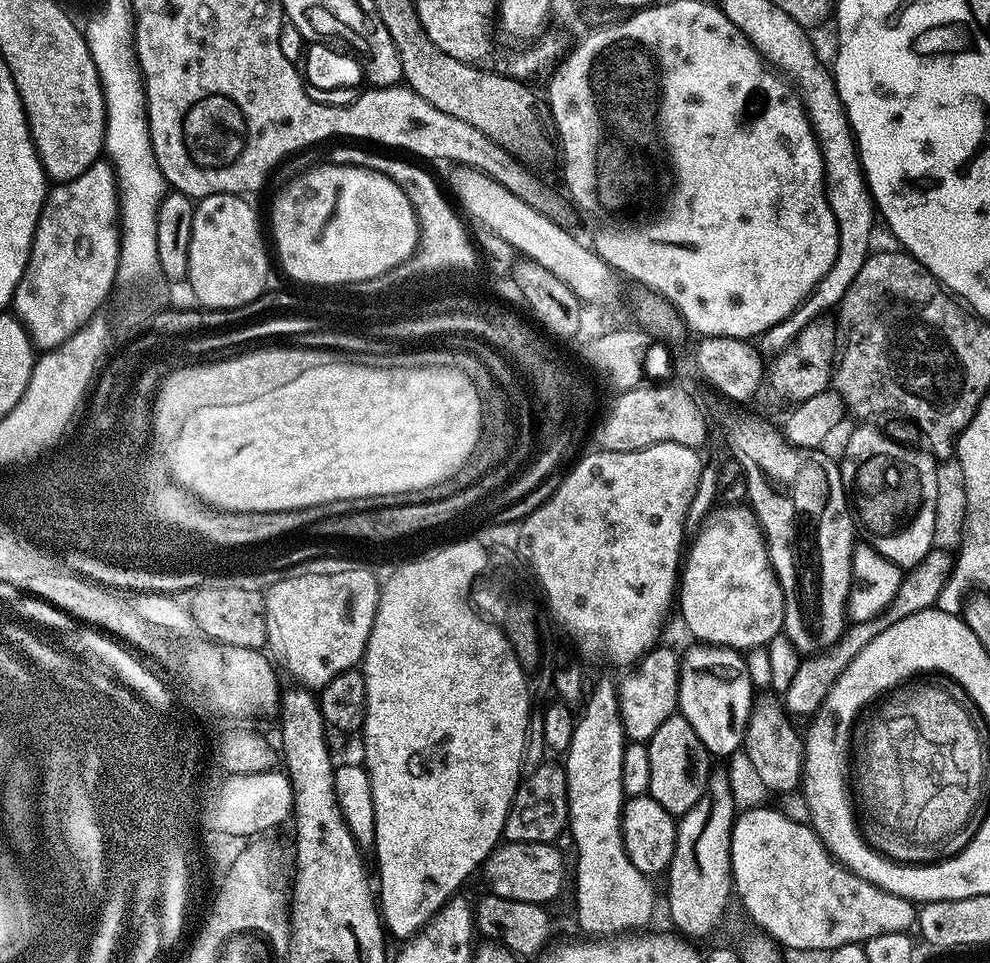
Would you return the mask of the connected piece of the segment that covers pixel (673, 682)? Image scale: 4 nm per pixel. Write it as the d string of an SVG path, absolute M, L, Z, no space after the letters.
M653 647L644 653L642 659L631 669L624 681L619 681L618 697L620 721L625 737L632 742L651 740L654 730L666 722L666 718L677 715L680 702L680 662L672 648Z

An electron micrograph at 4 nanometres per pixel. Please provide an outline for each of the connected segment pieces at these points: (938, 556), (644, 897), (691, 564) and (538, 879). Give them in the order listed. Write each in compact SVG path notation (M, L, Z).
M947 551L928 552L920 565L911 569L911 572L901 579L900 589L891 604L888 605L885 620L879 616L866 622L855 622L847 629L843 639L833 644L831 648L801 659L798 670L790 681L790 686L783 689L782 692L782 703L789 717L814 717L822 706L826 694L830 694L834 682L842 674L842 670L846 670L846 666L850 666L850 662L862 650L862 646L866 646L866 642L878 638L878 634L882 634L882 630L886 630L889 624L898 622L902 618L910 618L910 614L918 614L922 610L933 607L939 601L946 582L952 576L953 567L953 557Z
M592 760L594 764L576 764L576 772L567 772L568 777L568 823L572 839L576 843L576 920L588 938L612 938L615 932L628 932L631 928L644 930L656 912L656 896L652 893L653 881L630 862L624 849L624 839L620 829L620 817L624 815L626 797L622 790L622 764L618 770L598 764L602 760Z
M717 507L695 533L692 549L687 549L682 560L682 575L678 580L678 606L684 615L684 624L697 636L701 645L735 650L765 647L784 626L784 595L776 573L768 561L763 533L752 515L751 507Z
M501 843L489 854L482 865L482 873L488 879L491 895L510 898L518 902L530 902L541 906L551 905L551 900L564 888L564 858L555 843L513 844Z

